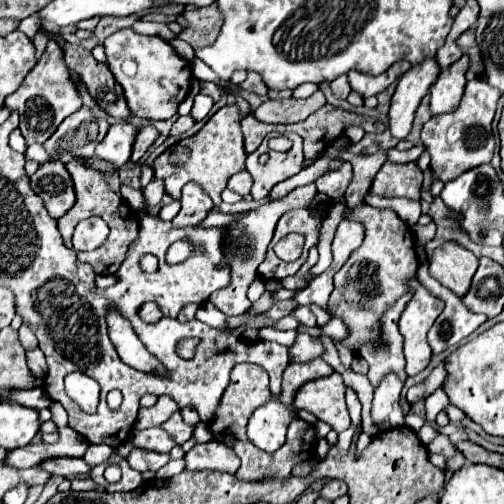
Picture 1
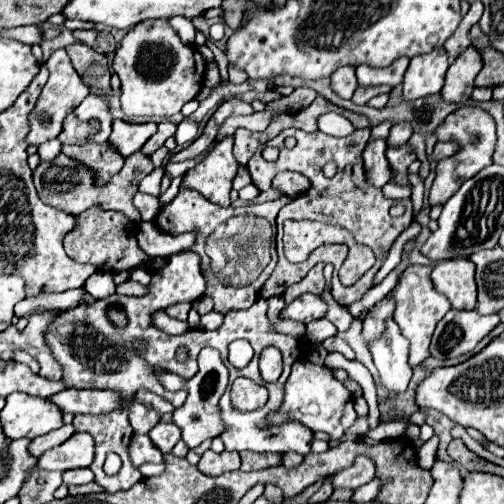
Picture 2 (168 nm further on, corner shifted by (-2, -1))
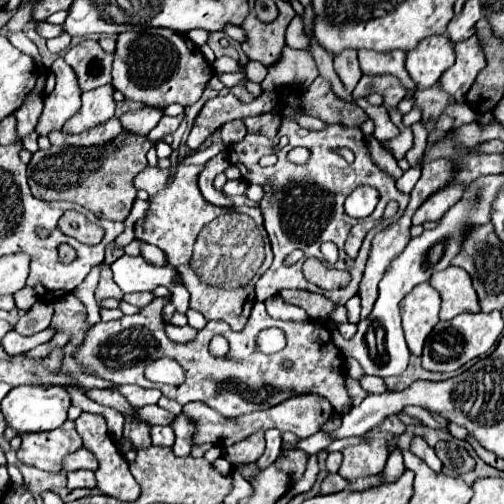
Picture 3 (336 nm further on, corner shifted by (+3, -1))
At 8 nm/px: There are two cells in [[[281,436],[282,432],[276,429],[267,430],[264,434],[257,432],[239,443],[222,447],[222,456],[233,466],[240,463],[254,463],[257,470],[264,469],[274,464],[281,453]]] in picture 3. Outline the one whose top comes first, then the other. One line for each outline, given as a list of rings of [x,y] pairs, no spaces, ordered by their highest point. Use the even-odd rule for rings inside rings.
[[[276,429],[265,431],[264,440],[266,440],[266,447],[264,454],[262,454],[255,462],[256,469],[264,469],[264,467],[274,464],[275,460],[281,453],[282,448],[282,432]]]
[[[257,432],[241,440],[239,443],[232,444],[232,446],[222,447],[223,454],[229,463],[254,463],[262,454],[266,447],[266,440],[264,440],[264,434]]]

